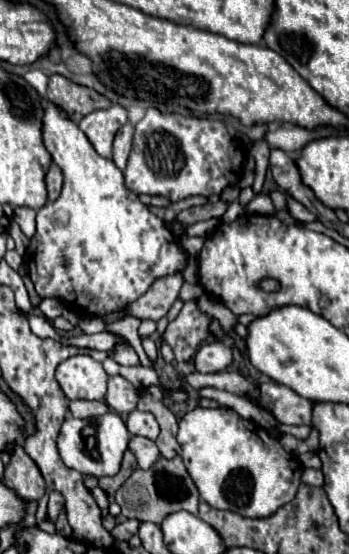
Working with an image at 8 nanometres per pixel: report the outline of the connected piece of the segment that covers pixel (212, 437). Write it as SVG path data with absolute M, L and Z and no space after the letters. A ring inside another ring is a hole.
M196 406L184 414L178 426L184 466L194 478L200 498L212 508L230 510L248 518L266 518L296 496L302 482L302 466L292 460L268 430L242 418L232 408Z

